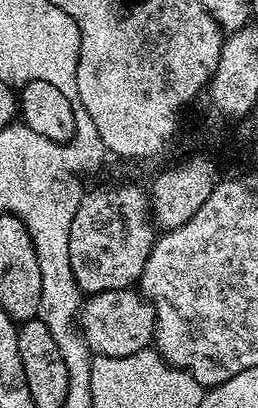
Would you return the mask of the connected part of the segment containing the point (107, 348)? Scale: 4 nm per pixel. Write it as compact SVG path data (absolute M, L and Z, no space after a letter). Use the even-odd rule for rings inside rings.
M128 288L88 294L81 306L79 324L81 334L96 356L122 357L150 348L157 318L153 316L152 305L140 292Z

